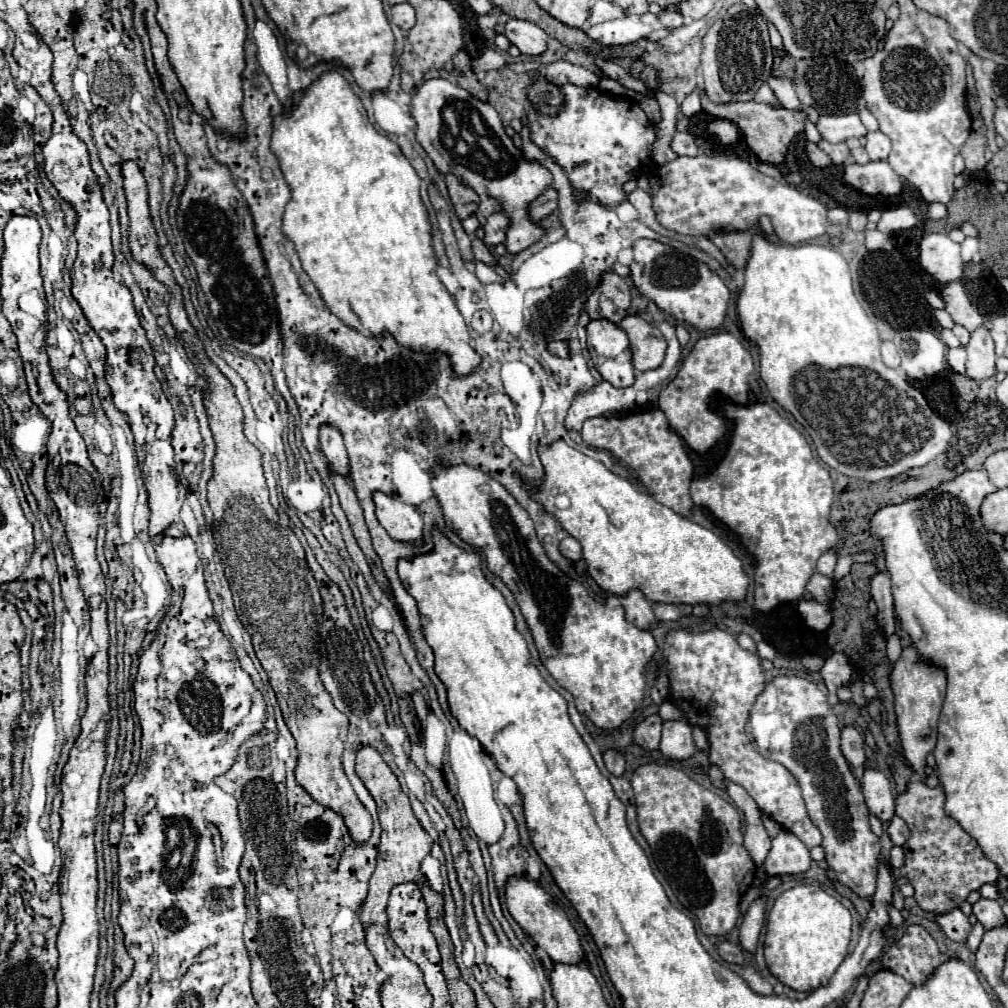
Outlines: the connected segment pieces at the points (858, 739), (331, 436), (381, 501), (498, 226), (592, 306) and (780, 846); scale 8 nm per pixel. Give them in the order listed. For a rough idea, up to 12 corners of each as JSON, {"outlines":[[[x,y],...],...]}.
{"outlines":[[[841,729],[841,751],[851,765],[865,763],[863,733]],[[321,427],[319,441],[331,471],[349,477],[349,457],[335,427]],[[373,493],[377,519],[391,539],[423,547],[413,505]],[[503,211],[487,217],[485,245],[503,243],[509,219]],[[605,271],[585,311],[619,323],[631,305],[623,277]],[[781,829],[765,859],[769,875],[807,871],[809,849]]]}

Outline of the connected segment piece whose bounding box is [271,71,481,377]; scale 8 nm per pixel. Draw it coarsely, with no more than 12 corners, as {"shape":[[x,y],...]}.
{"shape":[[337,71],[275,119],[283,231],[365,337],[481,363],[421,179]]}

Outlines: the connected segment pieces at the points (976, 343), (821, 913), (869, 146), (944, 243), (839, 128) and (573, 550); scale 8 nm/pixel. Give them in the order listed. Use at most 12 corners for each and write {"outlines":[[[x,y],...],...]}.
{"outlines":[[[987,327],[967,343],[967,375],[995,375],[995,347]],[[815,885],[781,893],[765,961],[795,991],[829,983],[851,913]],[[881,131],[865,137],[871,161],[887,159],[891,141]],[[925,235],[919,261],[939,283],[963,275],[961,245]],[[857,113],[823,115],[817,129],[829,143],[865,137]],[[575,537],[561,541],[561,553],[571,561],[581,559],[581,543]]]}

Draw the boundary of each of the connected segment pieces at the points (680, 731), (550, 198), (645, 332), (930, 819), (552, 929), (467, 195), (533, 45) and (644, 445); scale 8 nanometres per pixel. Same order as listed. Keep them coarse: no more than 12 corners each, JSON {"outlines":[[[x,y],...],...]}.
{"outlines":[[[665,721],[659,749],[669,759],[695,753],[691,725]],[[551,187],[529,205],[533,221],[557,209],[557,191]],[[639,315],[619,323],[629,335],[635,369],[663,363],[667,343]],[[913,779],[895,813],[919,907],[957,909],[999,869]],[[527,877],[509,879],[507,907],[555,963],[585,951],[565,911]],[[453,173],[445,175],[459,219],[473,215],[479,195]],[[511,19],[505,35],[523,55],[547,51],[547,33]],[[661,409],[593,417],[581,437],[689,517],[693,463]]]}

